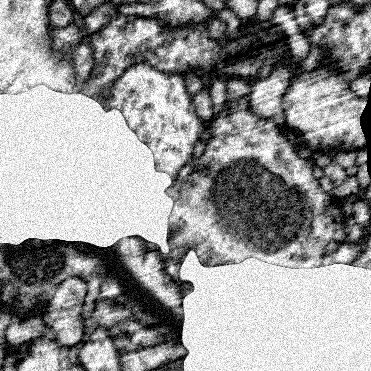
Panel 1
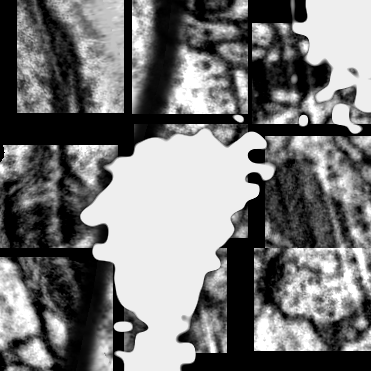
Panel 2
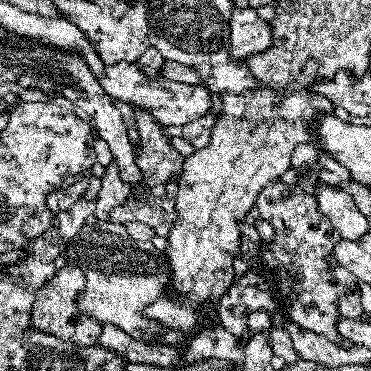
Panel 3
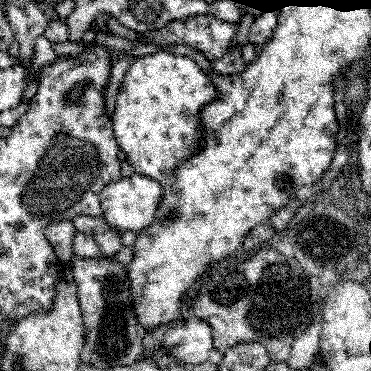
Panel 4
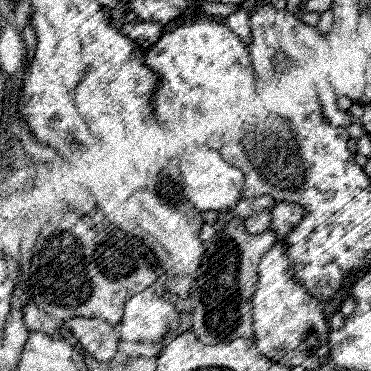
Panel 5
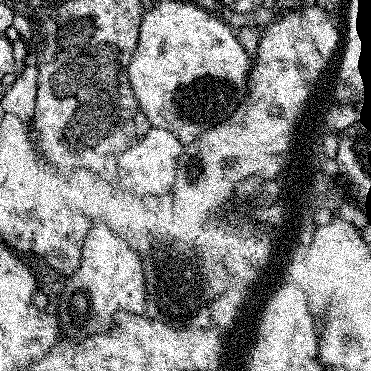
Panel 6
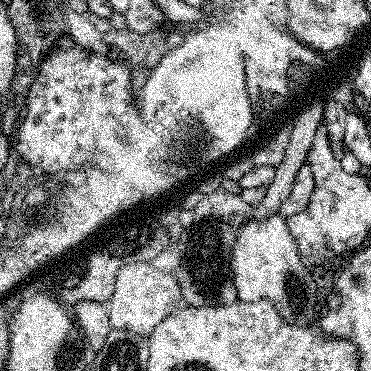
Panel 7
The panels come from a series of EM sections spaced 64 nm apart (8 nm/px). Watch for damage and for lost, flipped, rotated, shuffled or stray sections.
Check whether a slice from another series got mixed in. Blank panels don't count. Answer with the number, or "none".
3

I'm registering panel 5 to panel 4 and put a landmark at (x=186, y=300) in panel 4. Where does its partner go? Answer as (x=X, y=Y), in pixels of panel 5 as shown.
(x=151, y=276)

